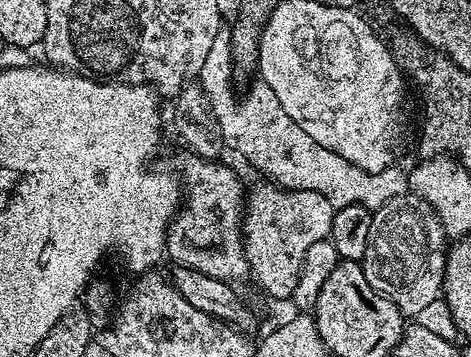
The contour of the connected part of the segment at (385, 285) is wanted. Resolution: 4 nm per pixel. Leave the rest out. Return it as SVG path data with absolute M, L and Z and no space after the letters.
M410 192L389 200L379 206L371 215L368 244L361 265L365 272L365 280L373 284L373 288L381 296L385 296L404 316L419 314L427 310L436 301L440 301L443 292L443 277L447 267L449 235L444 230L437 212L425 200Z

